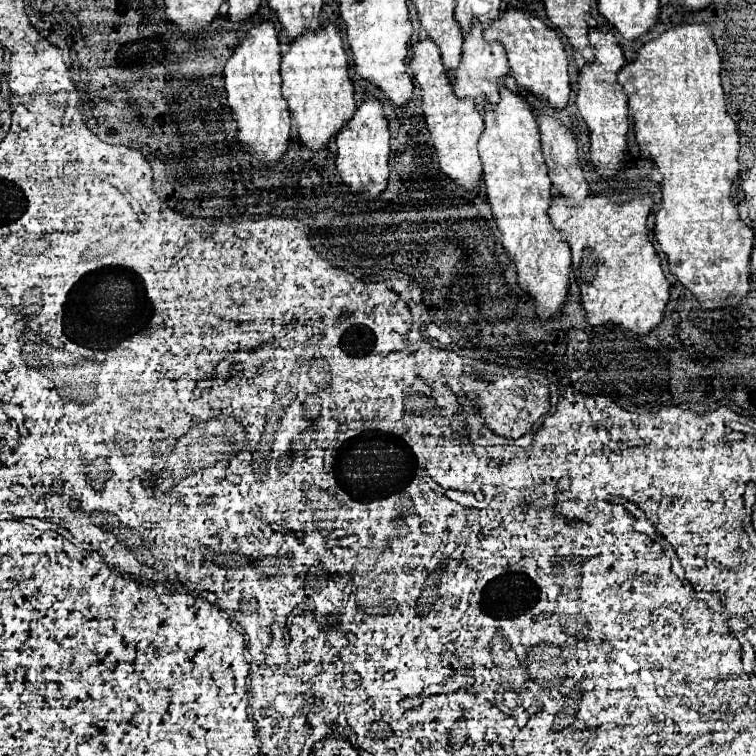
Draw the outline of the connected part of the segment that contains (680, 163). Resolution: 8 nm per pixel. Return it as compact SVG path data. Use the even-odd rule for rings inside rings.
M705 23L669 27L659 39L641 47L637 61L627 63L619 71L619 83L629 97L641 155L663 175L663 197L655 217L653 237L667 255L671 273L695 295L701 309L739 307L741 299L749 293L749 255L753 251L755 233L739 219L737 207L731 201L731 187L739 175L739 135L735 121L725 111L721 57L709 27Z

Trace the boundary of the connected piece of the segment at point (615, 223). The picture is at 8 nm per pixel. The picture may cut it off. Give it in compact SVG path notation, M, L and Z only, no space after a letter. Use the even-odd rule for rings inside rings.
M589 195L581 207L569 207L569 201L553 201L549 215L553 219L555 229L563 233L563 241L569 243L573 253L573 269L575 269L575 281L581 289L581 303L587 315L587 323L591 327L623 327L639 335L651 333L661 321L663 311L669 301L669 283L665 279L665 273L661 269L661 259L657 257L649 237L647 237L647 217L651 211L653 201L649 197L645 199L633 199L629 203L611 203L609 197Z

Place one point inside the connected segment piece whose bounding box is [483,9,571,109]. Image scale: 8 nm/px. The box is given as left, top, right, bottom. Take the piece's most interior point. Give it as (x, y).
(536, 56)

